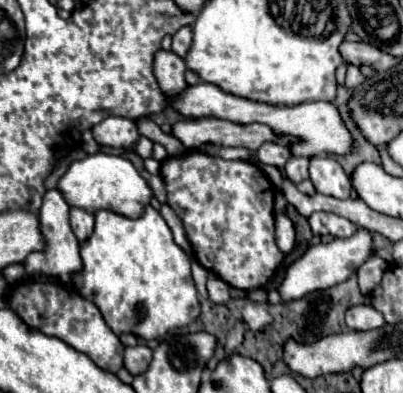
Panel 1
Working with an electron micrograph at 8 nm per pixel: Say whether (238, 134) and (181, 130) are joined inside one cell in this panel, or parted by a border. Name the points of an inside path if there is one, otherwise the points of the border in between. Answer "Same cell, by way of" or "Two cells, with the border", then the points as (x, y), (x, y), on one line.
Same cell, by way of (210, 132)

